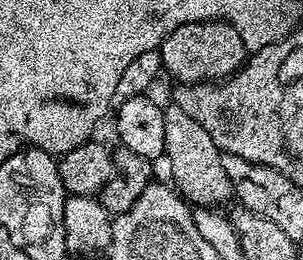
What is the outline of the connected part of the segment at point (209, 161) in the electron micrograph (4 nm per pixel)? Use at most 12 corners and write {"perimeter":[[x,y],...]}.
{"perimeter":[[165,108],[172,187],[190,205],[228,205],[233,187],[216,142]]}

